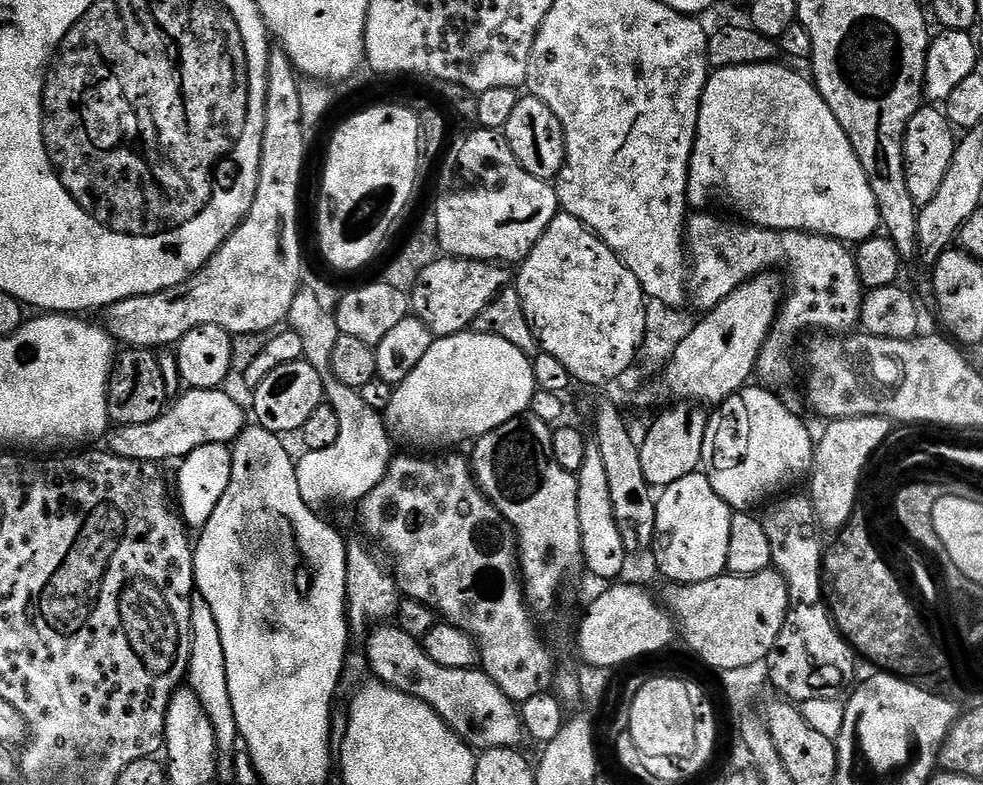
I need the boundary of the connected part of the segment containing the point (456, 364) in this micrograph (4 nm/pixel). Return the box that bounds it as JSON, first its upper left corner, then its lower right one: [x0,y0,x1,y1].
[382,330,538,450]

